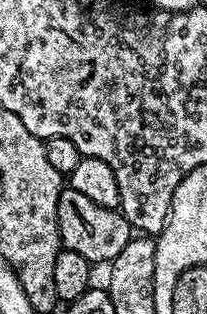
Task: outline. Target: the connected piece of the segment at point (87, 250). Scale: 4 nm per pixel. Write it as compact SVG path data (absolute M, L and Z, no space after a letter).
M69 185L64 186L63 192L57 197L57 229L62 250L81 253L81 257L93 265L110 264L133 238L132 225L122 210L96 205L91 198L77 193L77 189Z

